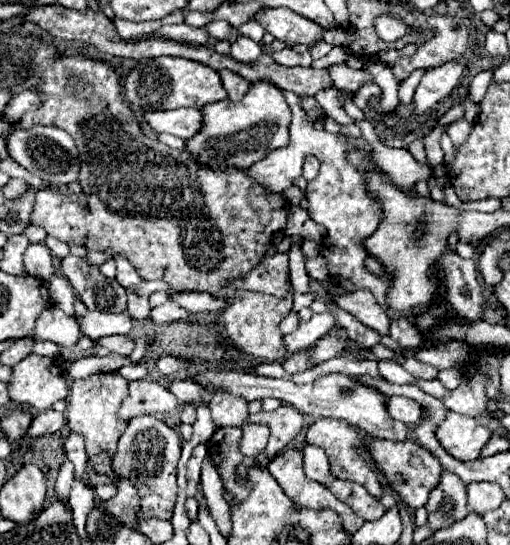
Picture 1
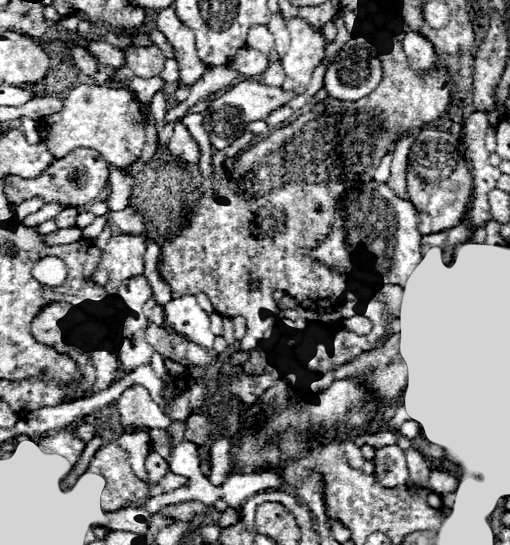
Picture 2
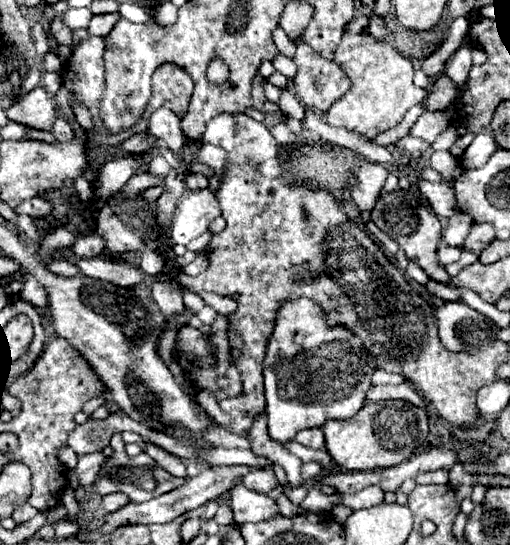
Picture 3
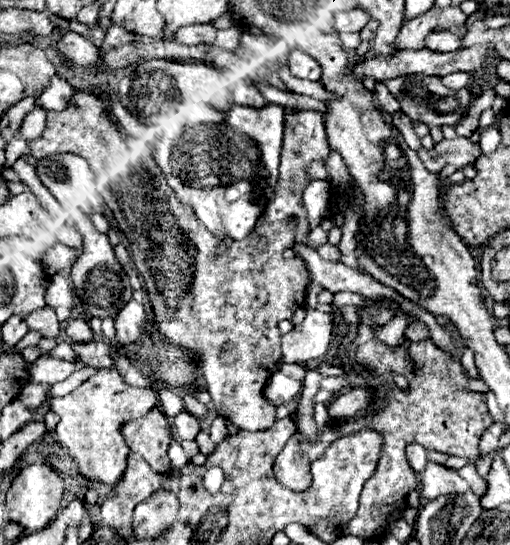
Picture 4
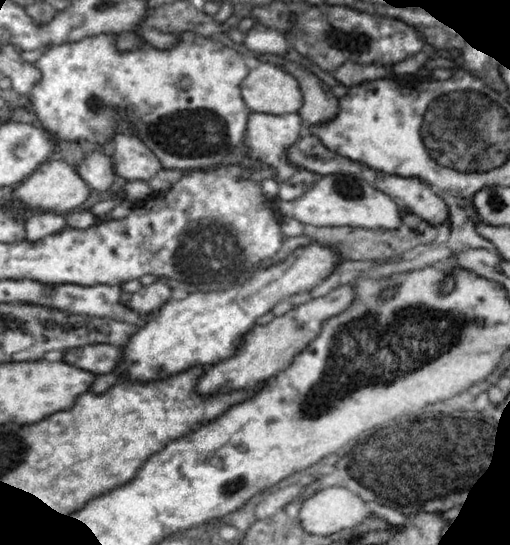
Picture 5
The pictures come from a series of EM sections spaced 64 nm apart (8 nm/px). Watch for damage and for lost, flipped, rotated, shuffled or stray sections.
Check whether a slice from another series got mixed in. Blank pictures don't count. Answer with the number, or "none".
5

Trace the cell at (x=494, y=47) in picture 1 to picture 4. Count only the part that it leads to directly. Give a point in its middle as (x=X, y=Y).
(x=509, y=71)

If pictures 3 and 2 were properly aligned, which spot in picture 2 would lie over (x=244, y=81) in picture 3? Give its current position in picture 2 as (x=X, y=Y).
(x=65, y=248)

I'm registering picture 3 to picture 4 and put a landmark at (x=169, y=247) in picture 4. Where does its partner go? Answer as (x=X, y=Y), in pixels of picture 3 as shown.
(x=348, y=270)

